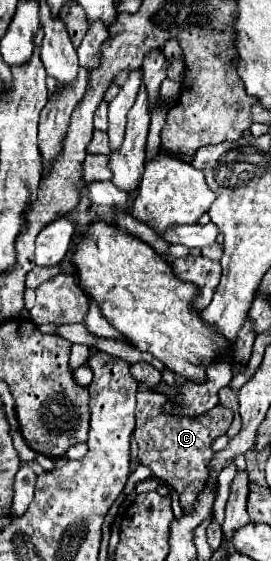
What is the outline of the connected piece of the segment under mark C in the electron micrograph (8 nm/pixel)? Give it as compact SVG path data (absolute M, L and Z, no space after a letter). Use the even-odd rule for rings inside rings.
M152 389L138 391L138 405L144 405L144 409L136 411L134 439L138 443L138 449L144 451L144 465L150 467L150 471L160 481L166 481L170 487L174 487L174 491L180 495L182 511L190 515L194 513L198 495L208 487L214 457L212 443L216 437L226 435L232 423L232 411L222 405L216 405L214 409L198 417L184 417L184 415L174 417L172 413L164 411L168 401L172 401L172 397L164 393Z

